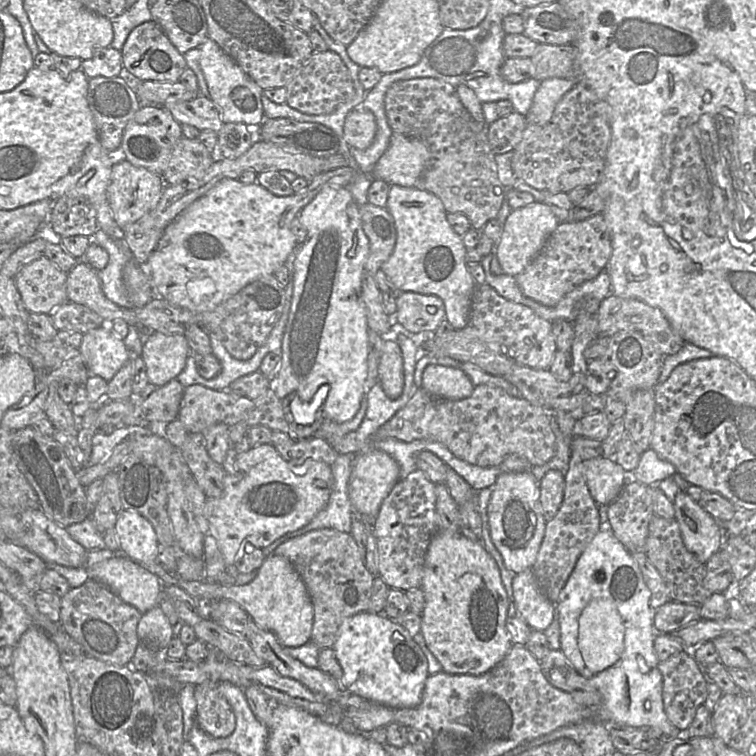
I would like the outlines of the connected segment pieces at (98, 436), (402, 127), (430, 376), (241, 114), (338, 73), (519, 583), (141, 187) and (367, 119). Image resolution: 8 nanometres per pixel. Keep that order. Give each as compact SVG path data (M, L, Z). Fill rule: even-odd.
M126 426L116 427L110 435L97 432L92 438L92 452L87 465L96 465L104 462L111 456L114 448L129 437L143 434L159 434L154 432L149 428L128 428Z
M431 77L396 81L386 92L385 113L392 131L420 139L430 150L431 164L421 178L421 187L416 188L436 195L447 213L466 215L471 227L477 231L482 231L489 220L497 217L508 188L499 179L496 155L487 138L487 124L472 117L460 101L454 86Z
M429 364L423 371L422 388L435 398L461 400L471 396L474 385L459 368Z
M207 37L199 49L200 68L208 86L209 98L217 106L222 121L261 126L262 121L266 119L261 100L263 89L210 38Z
M329 49L324 52L314 52L285 87L286 103L310 115L331 114L341 105L351 101L355 95L350 71L341 57Z
M532 568L515 574L512 580L515 606L532 630L544 631L555 615L555 604L543 592Z
M127 160L113 165L108 186L108 204L117 225L124 231L126 227L153 210L164 191L165 181L162 175L148 171L144 167L135 166Z
M363 107L354 109L345 119L344 136L350 147L368 148L375 138L376 131L374 114Z

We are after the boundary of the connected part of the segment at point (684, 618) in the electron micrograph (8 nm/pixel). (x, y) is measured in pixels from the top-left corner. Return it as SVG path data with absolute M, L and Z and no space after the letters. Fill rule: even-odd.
M669 601L654 611L656 633L674 634L701 619L701 605Z

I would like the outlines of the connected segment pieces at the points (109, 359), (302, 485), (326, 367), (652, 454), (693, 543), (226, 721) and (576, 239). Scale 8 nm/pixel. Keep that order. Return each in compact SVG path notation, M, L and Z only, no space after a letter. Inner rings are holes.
M105 324L84 334L79 353L90 375L99 376L107 382L131 358L124 341L112 331L109 324Z
M262 444L238 455L235 471L227 475L222 496L208 499L204 515L212 526L212 534L223 554L225 564L235 565L245 551L246 544L264 549L275 540L307 525L328 503L333 485L331 466L308 459L298 467L287 463L272 444Z
M323 186L314 199L300 211L299 218L304 227L307 229L307 237L302 244L300 252L298 253L294 262L295 281L293 300L282 339L281 362L275 376L271 380L270 387L281 400L291 393L296 393L303 402L310 402L320 386L326 383L329 385L329 393L323 403L323 418L325 420L330 420L337 423L344 423L350 421L360 408L361 400L364 395L364 382L368 373L368 327L365 313L365 303L362 297L362 282L365 263L370 253L369 240L362 227L359 205L356 203L347 187Z
M648 448L641 455L637 467L629 473L629 479L657 486L659 482L675 474L676 469L670 462L661 459L653 449Z
M680 489L675 497L674 508L684 546L699 561L706 564L723 547L723 525L683 489Z
M204 682L194 686L196 723L214 738L230 736L236 726L235 714L219 691L218 682Z
M603 213L582 221L560 222L527 268L515 276L516 282L526 297L553 307L568 292L603 271L611 252L611 238Z

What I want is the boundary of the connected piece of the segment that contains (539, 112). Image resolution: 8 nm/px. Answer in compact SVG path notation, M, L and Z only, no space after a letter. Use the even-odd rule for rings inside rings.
M548 78L540 81L534 94L527 121L537 124L547 124L554 112L557 102L562 96L574 87L575 78Z

